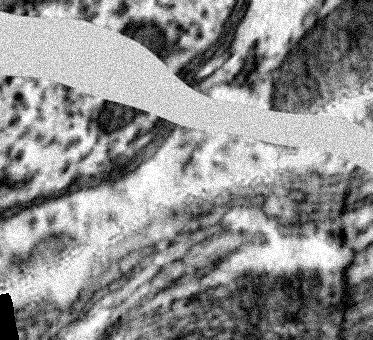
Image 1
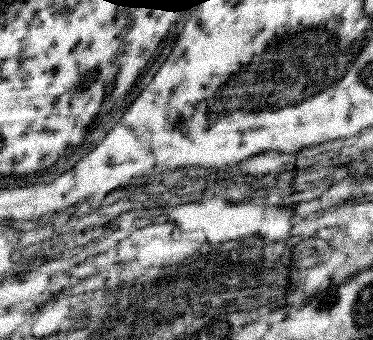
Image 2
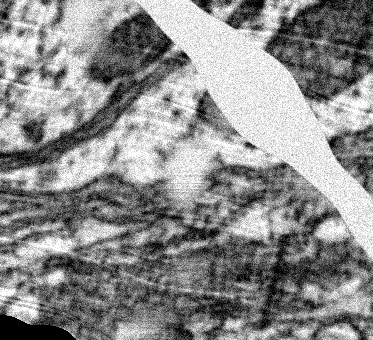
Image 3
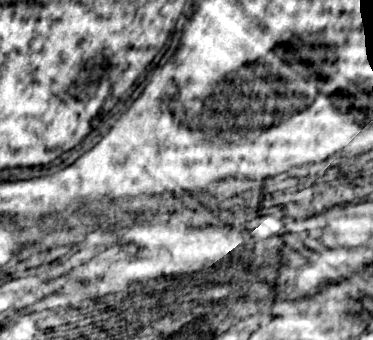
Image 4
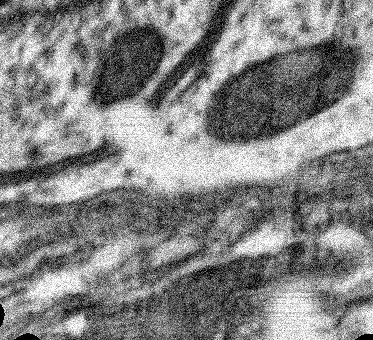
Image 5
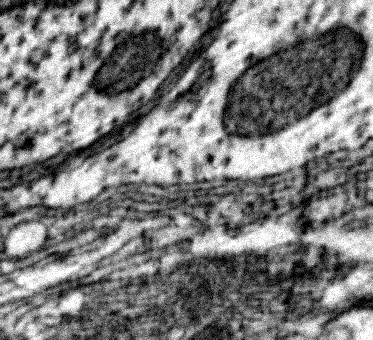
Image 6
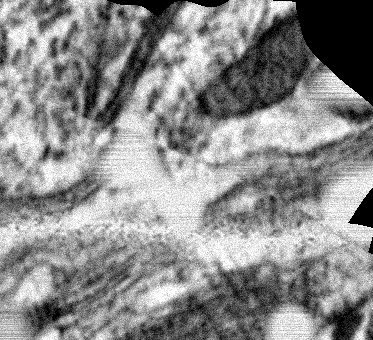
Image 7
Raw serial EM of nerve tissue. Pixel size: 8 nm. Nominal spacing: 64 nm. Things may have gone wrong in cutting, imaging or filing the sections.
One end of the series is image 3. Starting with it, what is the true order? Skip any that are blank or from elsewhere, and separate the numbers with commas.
3, 5, 6, 1, 4, 2, 7

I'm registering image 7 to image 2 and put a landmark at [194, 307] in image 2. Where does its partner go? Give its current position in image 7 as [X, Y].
[212, 338]

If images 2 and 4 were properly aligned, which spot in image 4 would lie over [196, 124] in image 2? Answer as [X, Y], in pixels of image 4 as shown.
[201, 121]

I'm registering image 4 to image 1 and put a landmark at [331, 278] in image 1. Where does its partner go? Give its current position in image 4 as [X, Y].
[266, 242]

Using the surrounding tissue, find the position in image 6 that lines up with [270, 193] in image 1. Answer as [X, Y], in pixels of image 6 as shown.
[220, 196]

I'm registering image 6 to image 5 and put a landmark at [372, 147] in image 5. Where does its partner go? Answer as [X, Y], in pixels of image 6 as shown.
[371, 147]

